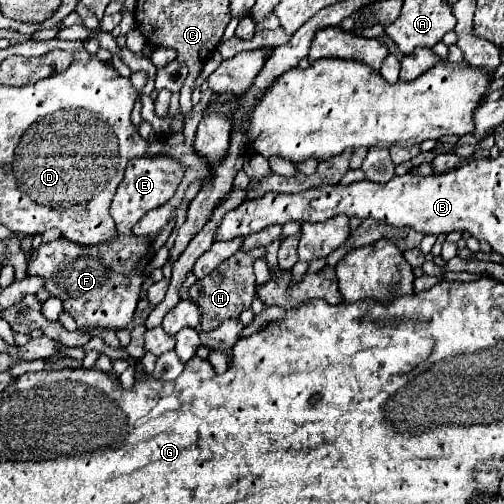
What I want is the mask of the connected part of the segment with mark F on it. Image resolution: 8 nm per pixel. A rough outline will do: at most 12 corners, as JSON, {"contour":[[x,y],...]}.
{"contour":[[64,237],[30,253],[78,327],[124,329],[152,241]]}

